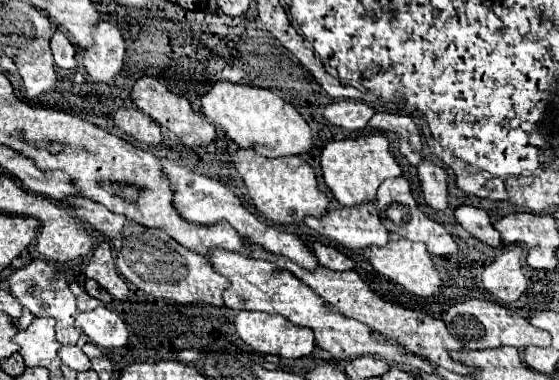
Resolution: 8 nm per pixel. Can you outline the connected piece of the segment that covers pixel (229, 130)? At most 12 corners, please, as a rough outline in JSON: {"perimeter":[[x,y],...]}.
{"perimeter":[[216,80],[208,122],[240,148],[294,156],[312,148],[306,120],[266,88]]}

